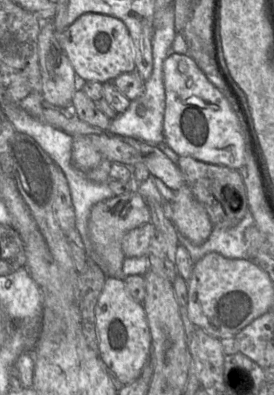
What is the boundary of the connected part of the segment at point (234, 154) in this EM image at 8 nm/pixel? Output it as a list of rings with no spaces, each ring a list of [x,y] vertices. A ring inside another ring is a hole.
[[[170,52],[163,62],[164,142],[178,155],[239,170],[245,164],[246,142],[239,116],[227,98],[207,79],[190,56]]]

